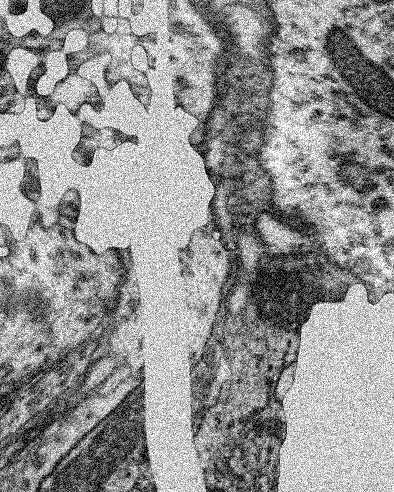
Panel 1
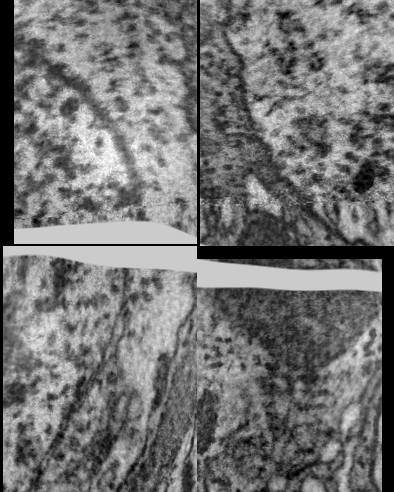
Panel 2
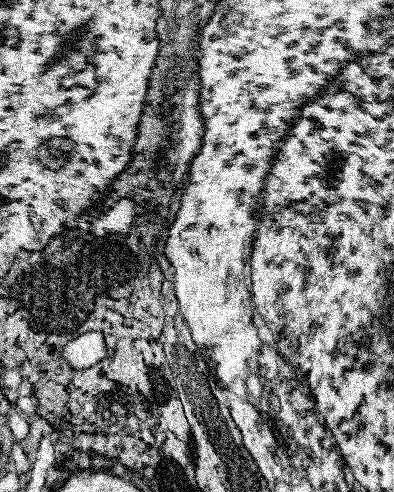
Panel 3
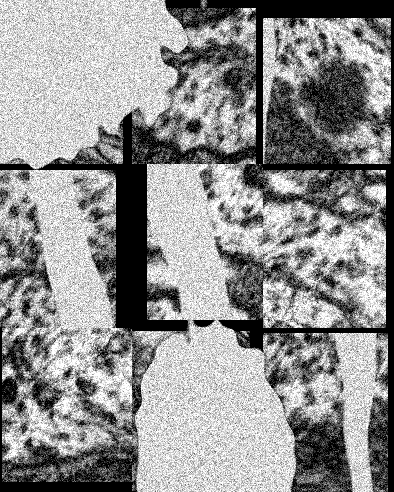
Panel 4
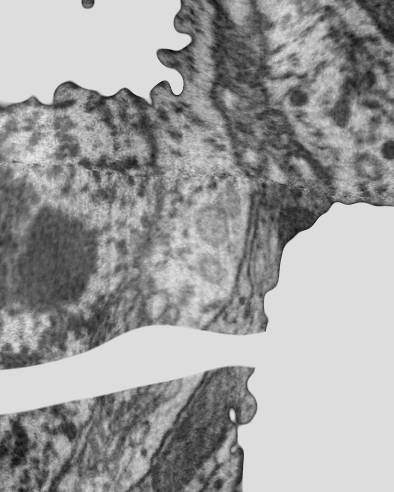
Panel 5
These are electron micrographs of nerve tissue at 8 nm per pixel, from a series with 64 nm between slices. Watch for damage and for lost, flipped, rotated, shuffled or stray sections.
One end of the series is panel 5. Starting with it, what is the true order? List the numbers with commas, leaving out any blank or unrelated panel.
5, 4, 1, 3, 2

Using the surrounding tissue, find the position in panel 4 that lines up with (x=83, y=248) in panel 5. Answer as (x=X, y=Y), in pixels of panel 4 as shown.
(x=339, y=71)

